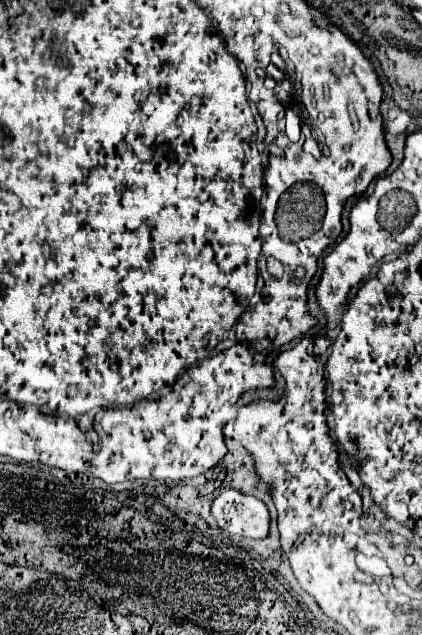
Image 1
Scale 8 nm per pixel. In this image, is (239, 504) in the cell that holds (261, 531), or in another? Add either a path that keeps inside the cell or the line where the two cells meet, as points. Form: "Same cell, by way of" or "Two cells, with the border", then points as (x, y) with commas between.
Same cell, by way of (250, 521)

